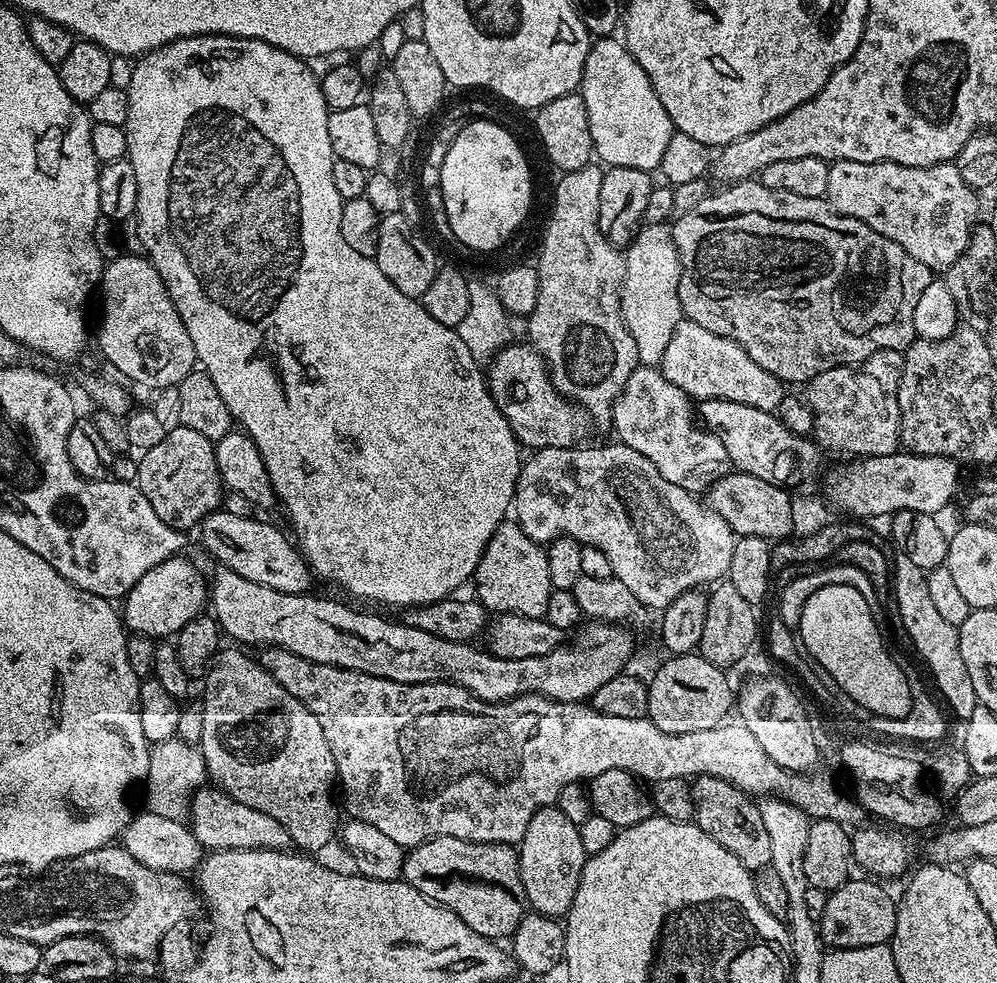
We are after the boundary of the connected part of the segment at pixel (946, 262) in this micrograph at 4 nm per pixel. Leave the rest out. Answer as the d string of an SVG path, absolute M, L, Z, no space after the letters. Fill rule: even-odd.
M838 160L829 163L828 173L826 203L838 215L866 222L878 234L898 242L922 266L947 270L968 249L980 204L976 201L977 193L962 178L955 163L907 168L901 164Z

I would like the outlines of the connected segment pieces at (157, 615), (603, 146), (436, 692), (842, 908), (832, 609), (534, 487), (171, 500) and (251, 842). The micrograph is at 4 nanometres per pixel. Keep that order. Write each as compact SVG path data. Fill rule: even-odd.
M187 555L171 556L154 570L146 570L142 578L123 597L122 619L129 633L153 638L172 638L195 616L205 611L210 600L210 584L190 561Z
M600 38L589 47L586 54L584 78L580 82L578 91L580 97L586 102L586 114L590 118L592 147L595 155L605 165L614 168L633 168L647 173L659 169L662 156L674 131L670 122L670 114L666 114L666 106L658 102L658 94L654 94L654 86L650 86L650 78L646 78L646 70L638 66L638 62L619 39Z
M271 646L263 649L264 657L262 663L264 669L270 673L276 681L298 702L302 702L318 718L318 726L322 726L322 734L326 734L326 742L330 742L330 750L334 754L336 763L336 774L339 783L344 783L345 796L342 796L342 804L348 807L348 816L375 826L386 834L393 842L398 842L406 850L417 848L418 845L433 840L439 836L450 838L462 838L479 844L511 844L519 845L521 838L526 834L526 826L530 826L530 818L540 807L555 805L556 799L562 794L562 790L568 784L579 784L590 782L602 770L626 770L631 776L639 778L644 782L655 782L662 778L695 778L698 776L713 776L733 784L735 788L742 789L756 798L779 798L788 800L794 806L798 806L810 818L816 820L837 820L839 824L851 825L851 820L856 820L862 815L862 808L851 795L843 796L840 788L828 776L823 776L820 770L811 774L789 774L766 750L758 743L758 738L750 734L744 725L739 722L725 723L718 728L710 730L694 730L690 734L666 734L654 726L654 722L647 718L610 718L610 714L602 714L597 708L589 706L584 702L558 702L550 700L547 696L529 694L516 696L513 700L506 700L499 704L492 704L488 700L480 700L477 696L467 692L461 684L450 684L447 680L433 680L430 684L399 684L386 678L378 678L370 674L362 674L354 670L346 670L329 664L310 662L298 654L294 654L285 648L273 648Z
M850 878L828 897L826 910L818 917L820 937L829 949L861 948L875 944L888 944L896 929L897 901L883 888L883 883L872 878Z
M824 588L824 592L816 592L816 596L812 596L812 600L808 600L808 612L804 612L804 640L808 640L808 648L812 648L812 652L816 652L816 656L820 656L820 660L824 660L824 664L828 664L828 668L832 668L834 674L834 682L843 692L852 699L861 709L865 708L868 714L872 716L885 716L886 718L902 718L906 714L910 714L912 709L912 685L909 677L904 677L902 669L896 665L896 660L892 657L893 653L889 650L881 650L880 643L885 638L877 638L876 631L880 628L872 628L872 616L868 616L868 608L864 608L864 600L860 600L860 596L856 596L856 592L852 592L852 588Z
M613 442L613 444L604 444L601 448L584 447L537 448L529 455L532 456L529 460L527 457L523 461L520 477L516 479L514 520L528 537L537 540L540 545L544 546L555 540L557 536L573 536L582 546L602 550L602 554L606 554L606 558L610 562L613 577L619 579L632 594L636 595L643 607L648 610L650 608L663 610L668 607L670 602L674 602L674 598L678 598L684 592L703 589L705 587L703 584L715 585L727 577L730 558L734 558L734 546L738 537L732 531L732 527L722 518L718 518L718 514L712 508L705 506L701 501L700 505L696 501L699 499L693 493L682 490L682 486L674 486L674 482L666 482L666 478L662 478L662 474L658 474L654 462L650 462L650 458L642 458L642 454L638 454L638 450L630 450L630 446Z
M183 426L169 427L162 442L139 457L134 483L154 506L154 514L162 518L169 528L195 529L210 513L221 507L226 489L220 482L216 465L216 446L202 438L198 430Z
M205 786L192 798L190 809L190 827L194 838L206 850L223 850L226 848L261 848L262 850L285 851L292 844L290 834L278 818L270 818L270 814L262 814L254 810L254 806L230 798L216 786Z

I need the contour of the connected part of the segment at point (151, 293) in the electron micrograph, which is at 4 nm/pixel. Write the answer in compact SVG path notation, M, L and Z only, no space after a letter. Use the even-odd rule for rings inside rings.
M121 254L116 260L109 260L103 265L99 283L100 300L104 303L104 321L100 324L103 359L122 370L133 385L136 383L144 388L175 389L182 378L186 378L197 367L198 361L194 342L190 342L190 334L186 334L186 326L151 260L147 255Z

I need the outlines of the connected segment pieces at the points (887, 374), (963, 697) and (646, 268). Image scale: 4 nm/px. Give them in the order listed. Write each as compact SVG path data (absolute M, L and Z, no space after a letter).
M882 350L875 352L869 360L863 360L855 366L831 368L806 385L806 399L812 408L812 432L814 440L821 449L829 448L832 452L849 452L849 457L885 456L901 447L900 407L898 406L898 386L904 358L900 352Z
M897 555L891 561L892 565L892 595L896 597L895 615L900 616L900 624L912 643L912 648L924 659L928 672L932 675L931 683L936 683L935 691L940 691L939 699L946 705L947 711L960 716L961 721L968 720L970 714L976 712L978 703L974 694L974 682L970 682L970 674L966 670L966 662L962 662L960 649L960 634L957 628L950 626L950 622L940 617L930 598L930 589L926 587L928 572L914 566L910 558Z
M666 222L643 225L624 253L620 312L635 345L638 346L640 364L655 367L659 365L670 338L674 338L674 330L678 330L678 326L685 319L678 298L680 259L672 241L671 225Z

